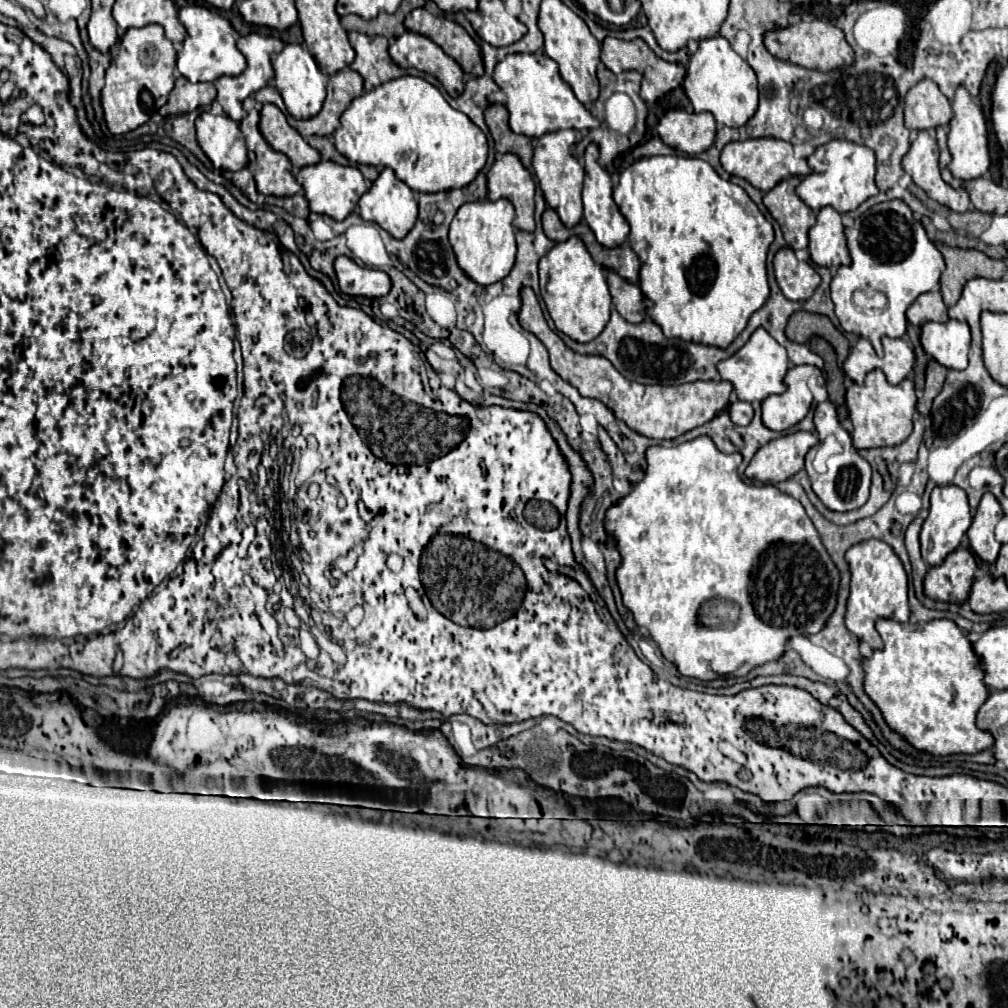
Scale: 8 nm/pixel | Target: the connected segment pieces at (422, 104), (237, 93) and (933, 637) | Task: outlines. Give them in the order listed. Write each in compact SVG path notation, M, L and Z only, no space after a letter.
M402 76L364 92L344 110L334 144L352 164L392 168L416 192L464 188L484 168L488 142L484 132L454 110L440 90L418 76Z
M248 34L248 36L242 36L238 40L238 50L244 54L246 62L248 62L248 68L240 74L240 76L234 76L234 78L218 78L214 80L214 86L218 90L218 96L216 100L222 104L226 116L230 116L232 120L240 122L246 112L242 110L242 102L244 98L248 98L250 94L258 92L260 88L268 86L270 80L274 78L274 68L272 68L272 54L274 52L282 52L284 48L284 42L278 40L278 38L270 38L270 36L260 36L260 34Z
M880 618L876 622L876 630L882 636L884 648L874 650L870 658L862 658L864 692L878 706L886 724L896 730L910 746L932 756L978 754L988 750L994 744L992 736L976 728L976 712L988 698L988 688L982 682L984 674L966 634L950 620L932 620L912 626L910 622L900 624L896 620Z

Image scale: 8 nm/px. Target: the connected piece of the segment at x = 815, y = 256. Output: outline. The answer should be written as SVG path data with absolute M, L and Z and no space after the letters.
M826 206L820 210L816 224L808 232L808 250L810 258L818 266L826 268L840 268L850 264L850 254L846 248L846 238L844 238L844 226L842 226L842 216Z

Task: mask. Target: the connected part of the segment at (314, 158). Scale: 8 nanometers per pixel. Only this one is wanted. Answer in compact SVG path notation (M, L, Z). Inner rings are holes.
M264 104L260 110L260 132L268 144L286 154L294 166L310 166L320 162L320 154L286 122L286 116L274 104Z

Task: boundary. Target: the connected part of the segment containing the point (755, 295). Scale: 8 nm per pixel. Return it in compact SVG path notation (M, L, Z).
M648 156L648 158L634 162L628 170L622 172L618 186L614 188L614 202L618 204L626 222L630 224L628 244L642 260L638 284L640 284L640 290L644 292L644 296L650 300L650 306L646 308L648 316L662 328L666 338L680 338L680 340L708 344L708 346L716 346L716 348L728 348L736 340L736 336L746 328L750 316L766 304L768 294L770 294L766 260L768 248L774 240L774 230L772 230L770 222L764 218L764 214L758 210L758 206L750 200L750 196L740 186L736 186L728 180L722 180L708 162L704 162L700 158L686 158L686 156Z

